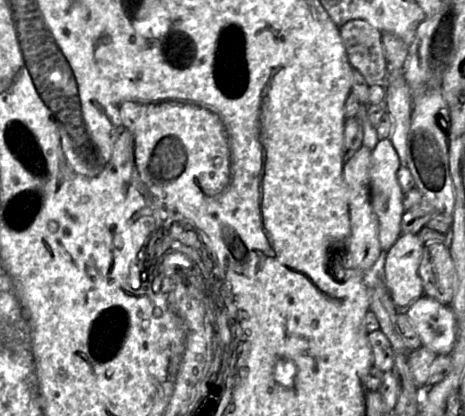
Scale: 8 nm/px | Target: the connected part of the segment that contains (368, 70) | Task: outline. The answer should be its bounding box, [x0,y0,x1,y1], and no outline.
[339,19,387,86]

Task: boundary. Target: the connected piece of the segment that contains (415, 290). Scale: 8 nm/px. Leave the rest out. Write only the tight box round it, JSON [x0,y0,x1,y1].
[382,233,424,309]

